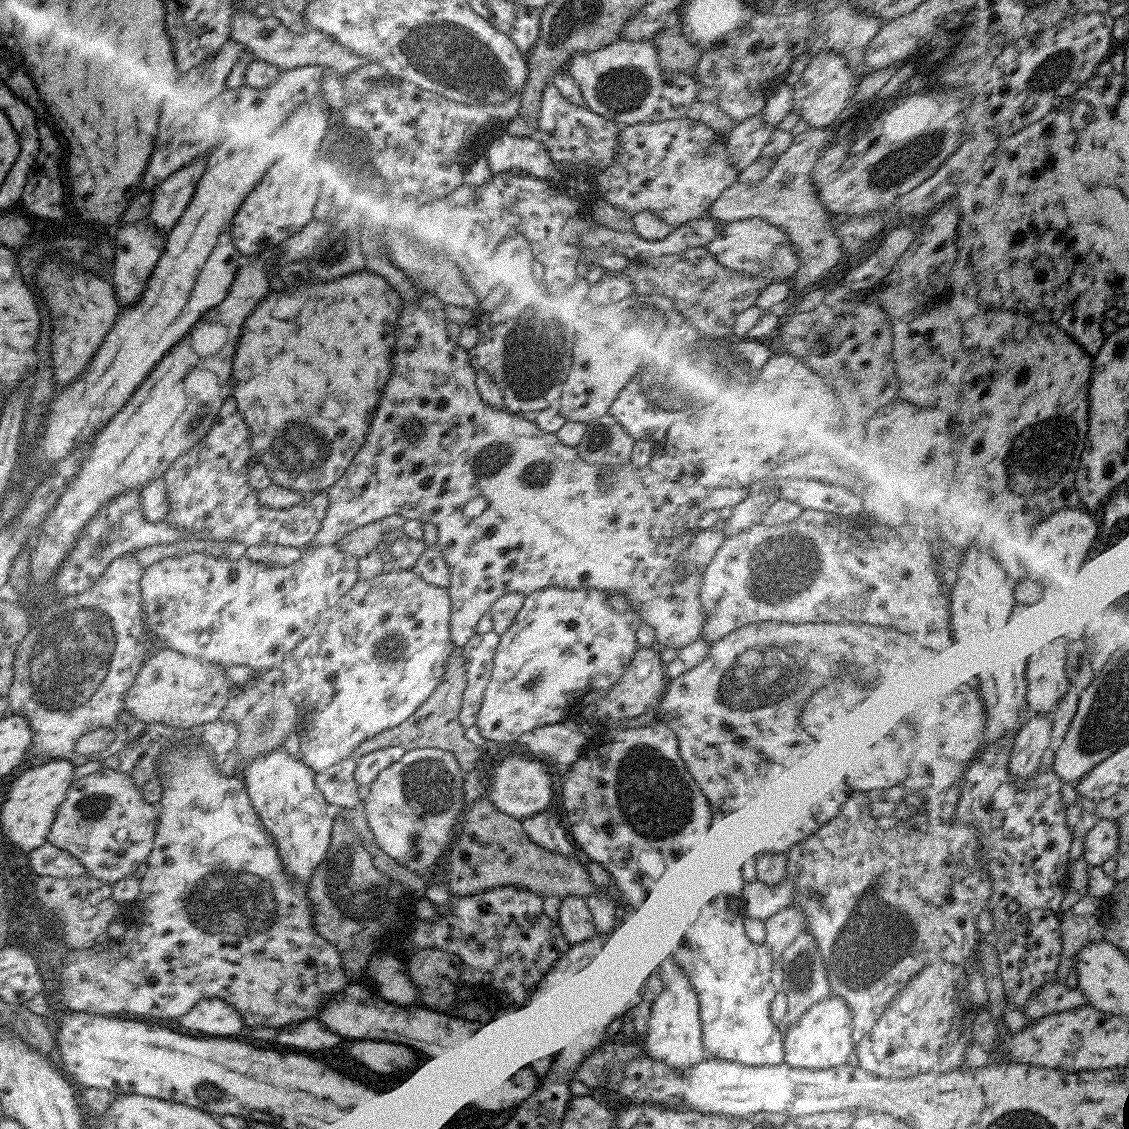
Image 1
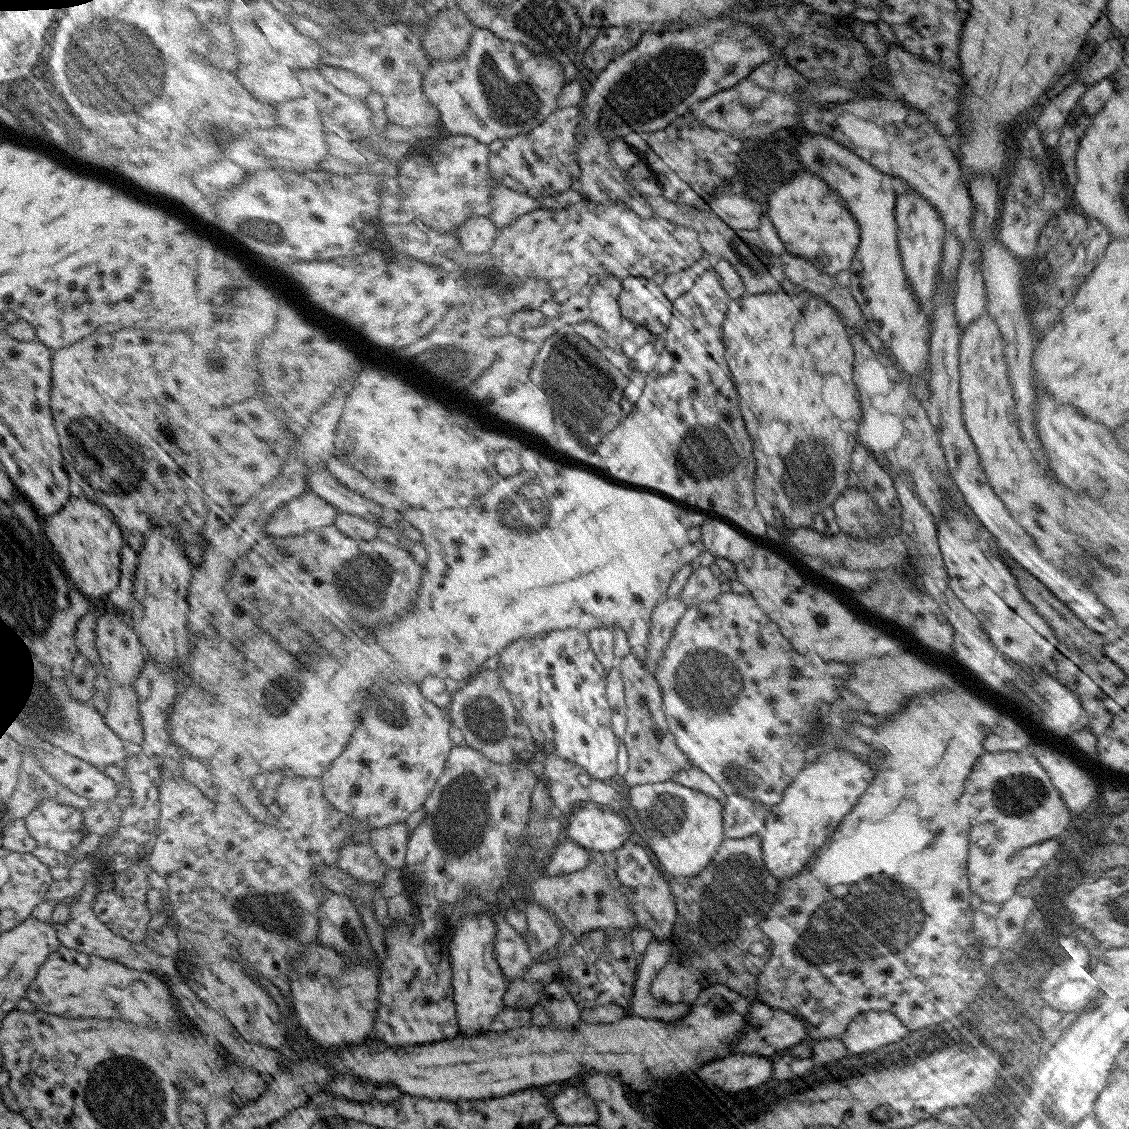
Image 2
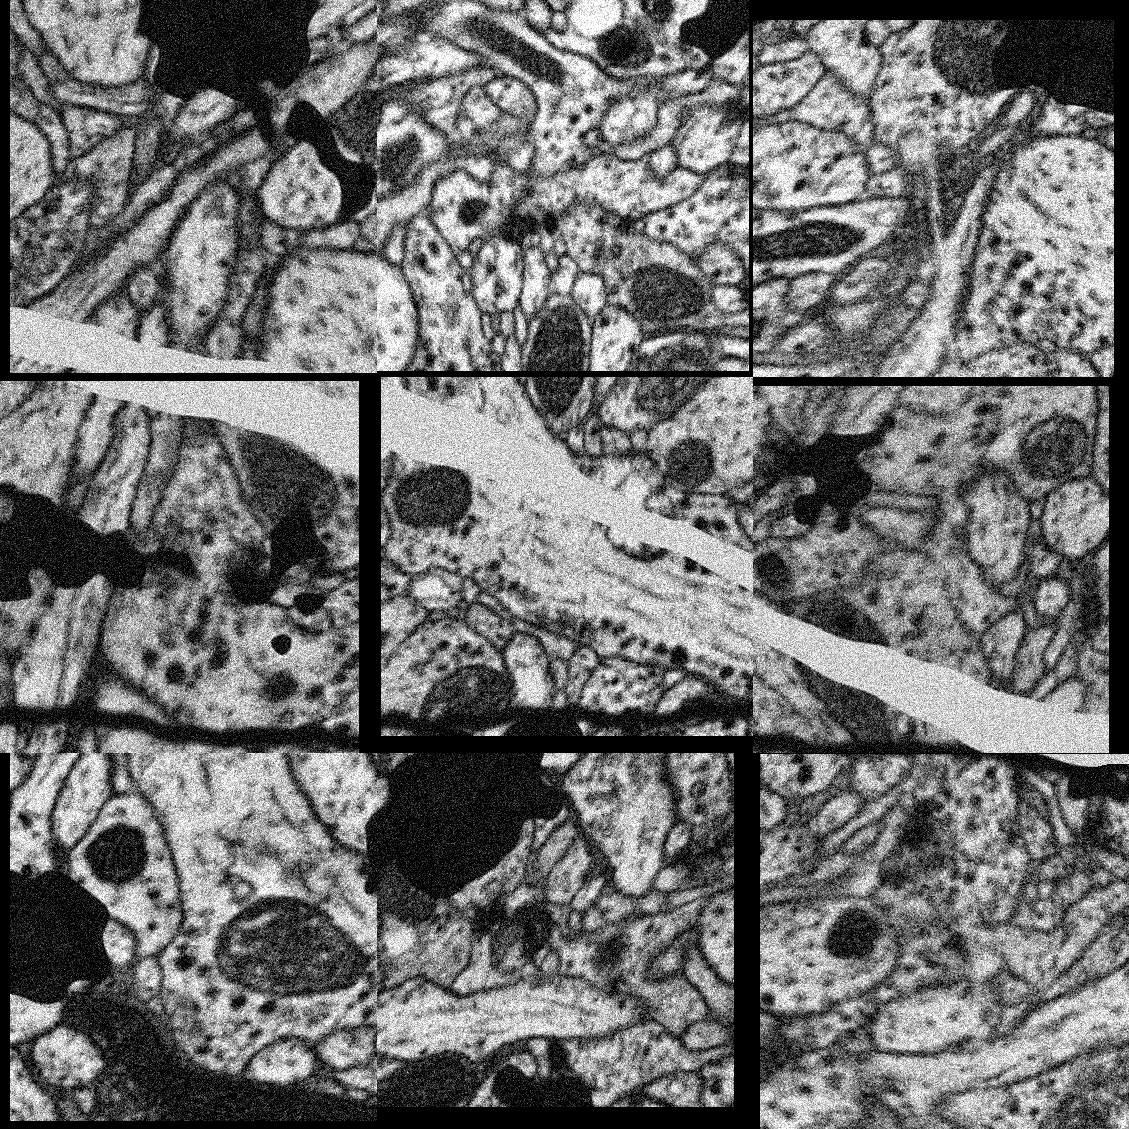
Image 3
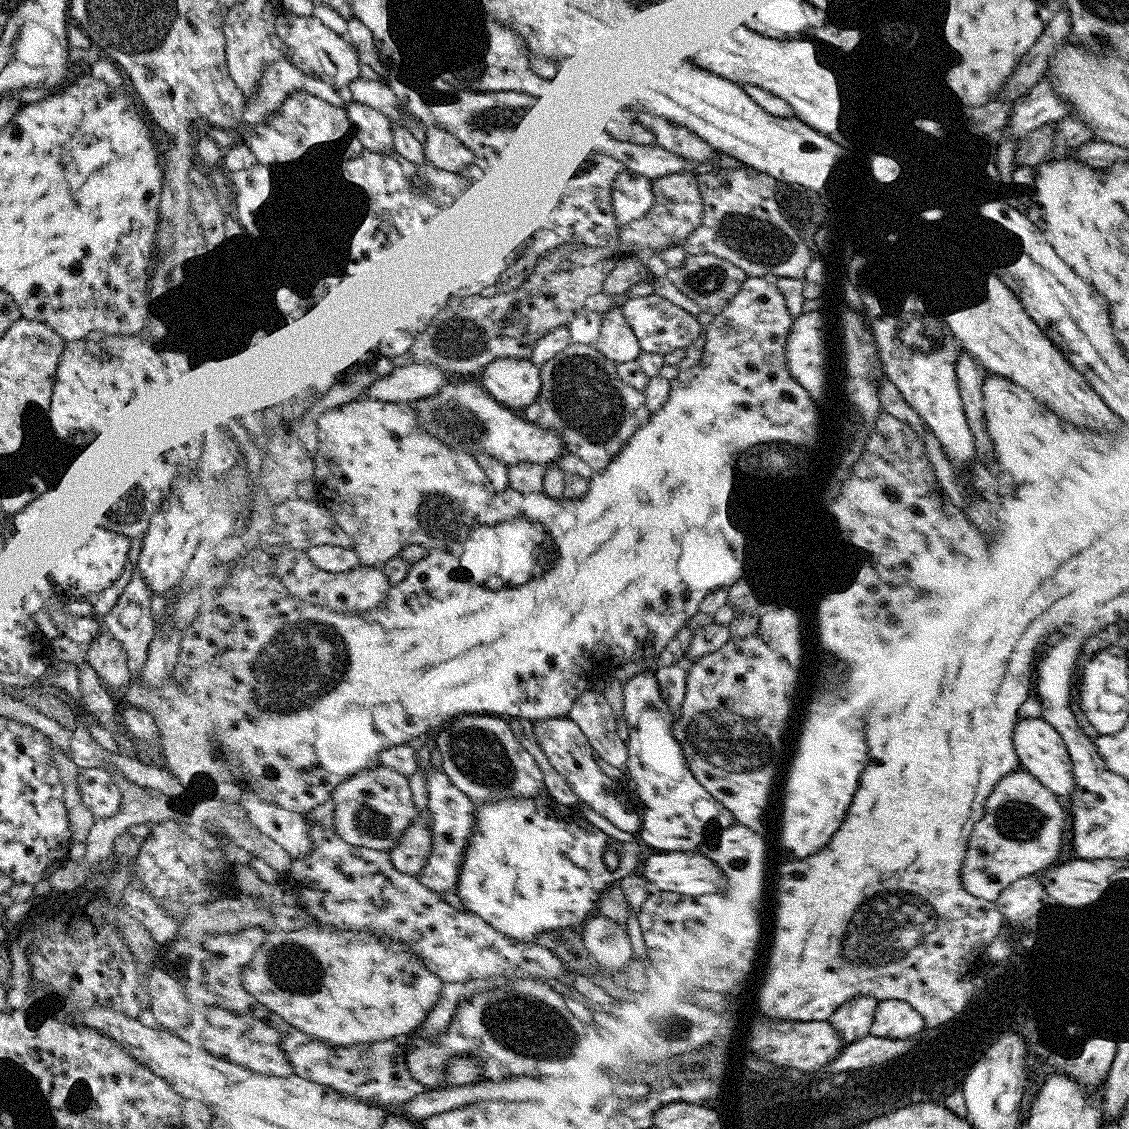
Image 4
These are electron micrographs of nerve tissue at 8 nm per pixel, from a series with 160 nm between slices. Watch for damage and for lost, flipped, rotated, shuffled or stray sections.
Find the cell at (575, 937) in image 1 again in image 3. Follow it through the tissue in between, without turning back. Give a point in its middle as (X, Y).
(565, 877)

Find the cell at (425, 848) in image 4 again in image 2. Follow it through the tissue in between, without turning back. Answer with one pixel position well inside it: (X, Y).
(392, 843)

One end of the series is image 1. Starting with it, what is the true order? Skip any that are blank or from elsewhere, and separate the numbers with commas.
1, 2, 3, 4

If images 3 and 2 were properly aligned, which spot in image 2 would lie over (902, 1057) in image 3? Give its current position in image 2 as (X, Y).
(263, 1051)

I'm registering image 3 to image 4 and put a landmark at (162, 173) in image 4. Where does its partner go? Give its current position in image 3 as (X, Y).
(958, 203)

